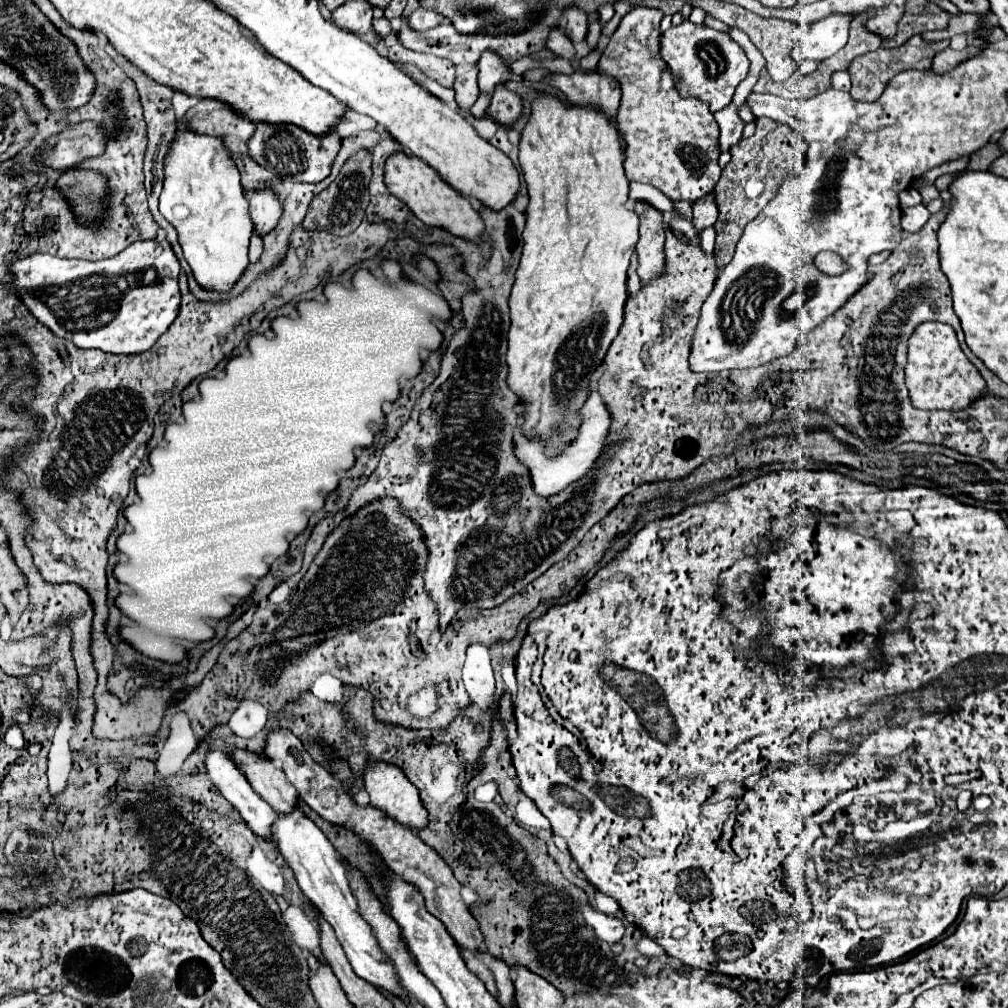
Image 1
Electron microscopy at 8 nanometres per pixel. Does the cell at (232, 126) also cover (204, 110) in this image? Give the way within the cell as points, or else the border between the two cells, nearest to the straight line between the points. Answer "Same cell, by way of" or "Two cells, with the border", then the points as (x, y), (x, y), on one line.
Same cell, by way of (231, 128)

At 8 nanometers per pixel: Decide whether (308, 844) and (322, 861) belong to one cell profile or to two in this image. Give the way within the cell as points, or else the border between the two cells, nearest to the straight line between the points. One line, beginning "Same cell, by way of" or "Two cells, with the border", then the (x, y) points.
Same cell, by way of (313, 854)

